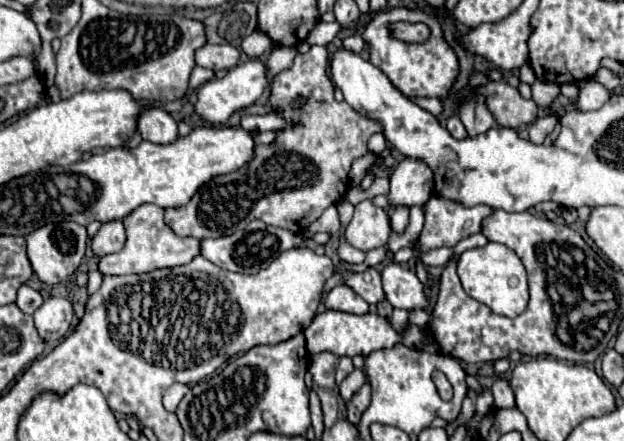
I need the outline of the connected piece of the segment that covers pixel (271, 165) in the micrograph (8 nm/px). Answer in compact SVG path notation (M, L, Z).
M312 45L308 53L296 55L290 69L280 71L272 79L272 105L292 105L296 97L312 97L312 101L320 101L320 105L312 105L312 109L304 109L304 113L284 109L284 117L300 121L302 125L280 131L272 145L258 145L256 161L252 161L252 165L244 165L244 169L238 169L236 173L220 175L204 183L188 205L166 209L166 223L176 235L196 239L232 235L254 219L294 233L304 233L326 207L344 197L352 161L368 153L366 143L370 135L382 133L382 125L376 119L358 113L346 101L338 103L326 69L326 47Z

